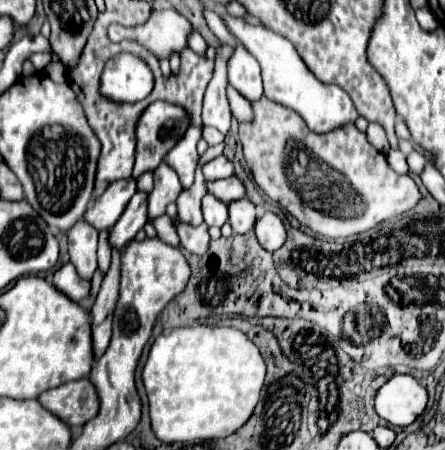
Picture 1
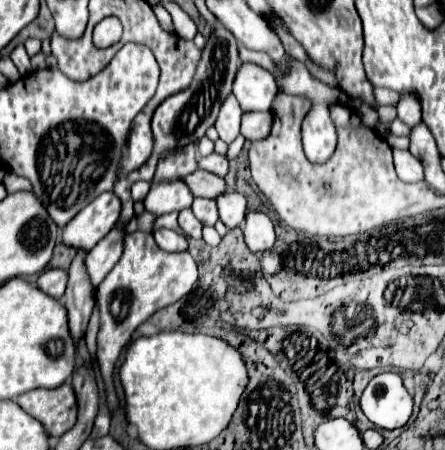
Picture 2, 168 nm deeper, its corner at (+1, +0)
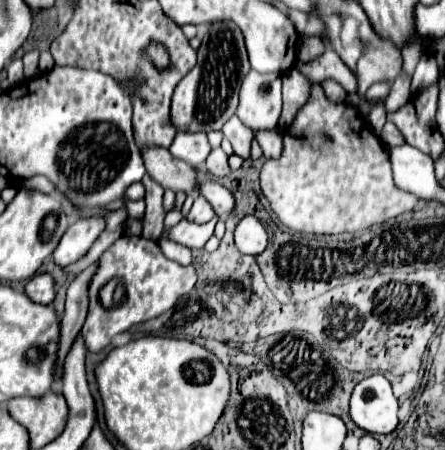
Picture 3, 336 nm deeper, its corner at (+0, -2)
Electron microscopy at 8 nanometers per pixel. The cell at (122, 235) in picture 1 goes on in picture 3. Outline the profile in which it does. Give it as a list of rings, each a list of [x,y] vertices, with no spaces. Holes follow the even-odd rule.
[[[95,265],[87,267],[67,289],[67,303],[65,303],[65,315],[61,319],[61,337],[59,337],[59,347],[57,347],[57,369],[55,369],[55,381],[61,379],[61,365],[65,363],[65,355],[69,353],[75,337],[79,335],[85,315],[87,315],[87,283],[91,275],[95,273]]]

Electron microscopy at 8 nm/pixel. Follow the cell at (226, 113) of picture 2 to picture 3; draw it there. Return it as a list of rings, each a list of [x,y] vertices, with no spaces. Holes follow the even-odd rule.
[[[233,115],[225,125],[223,125],[223,133],[225,137],[231,141],[235,155],[239,155],[243,161],[251,159],[251,141],[255,139],[253,131],[249,131],[249,127],[245,127],[237,115]]]

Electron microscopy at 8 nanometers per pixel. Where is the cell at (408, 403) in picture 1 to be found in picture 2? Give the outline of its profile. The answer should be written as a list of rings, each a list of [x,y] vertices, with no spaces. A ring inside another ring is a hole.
[[[398,373],[376,375],[360,397],[364,415],[380,429],[404,427],[412,415],[414,397]]]

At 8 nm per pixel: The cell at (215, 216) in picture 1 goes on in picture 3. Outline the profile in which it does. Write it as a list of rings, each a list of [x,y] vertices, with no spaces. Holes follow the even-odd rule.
[[[195,197],[195,203],[187,215],[187,221],[193,221],[193,223],[207,223],[211,217],[215,215],[213,207],[209,205],[209,201],[205,201],[205,197]]]

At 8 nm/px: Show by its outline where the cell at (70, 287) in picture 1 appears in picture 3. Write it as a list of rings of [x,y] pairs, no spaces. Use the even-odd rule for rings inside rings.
[[[43,273],[43,275],[35,275],[33,279],[29,279],[29,283],[25,285],[25,295],[41,305],[49,305],[55,297],[55,283],[53,277]]]

